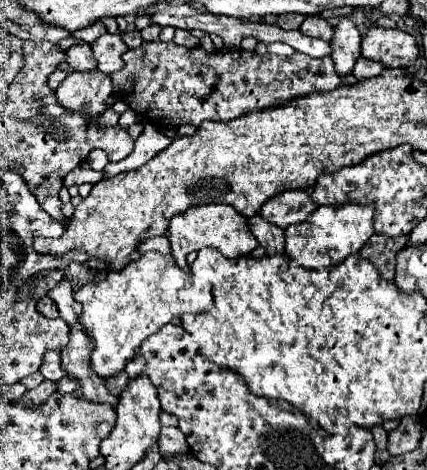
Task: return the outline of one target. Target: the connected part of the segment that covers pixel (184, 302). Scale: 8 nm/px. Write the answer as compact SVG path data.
M160 253L140 255L122 271L108 273L106 279L88 283L74 291L74 299L84 307L80 323L94 343L88 361L102 381L122 373L144 339L160 331L166 323L174 321L182 313L208 312L214 307L210 285L196 281L192 273L184 273L172 255Z

